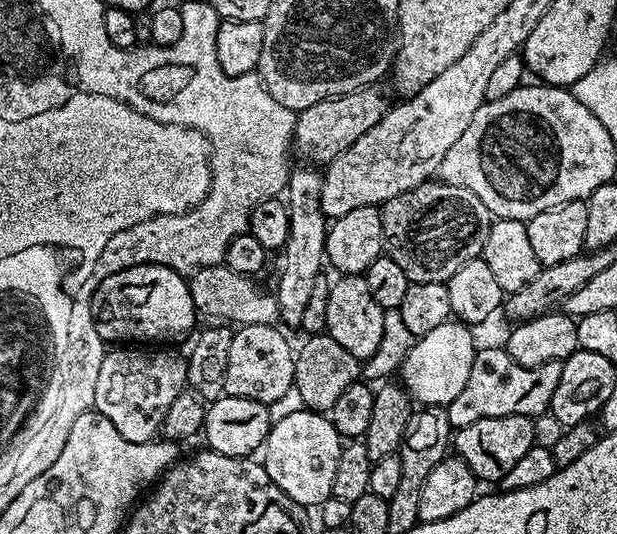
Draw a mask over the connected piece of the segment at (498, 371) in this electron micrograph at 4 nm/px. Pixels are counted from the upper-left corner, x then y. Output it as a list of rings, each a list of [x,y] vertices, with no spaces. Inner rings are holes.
[[[479,347],[464,390],[461,390],[450,404],[445,405],[451,429],[457,430],[472,422],[480,422],[480,418],[500,418],[508,414],[541,417],[541,412],[545,413],[549,409],[552,394],[556,394],[561,369],[560,360],[544,362],[544,366],[529,368],[520,366],[520,362],[513,360],[505,347]]]

